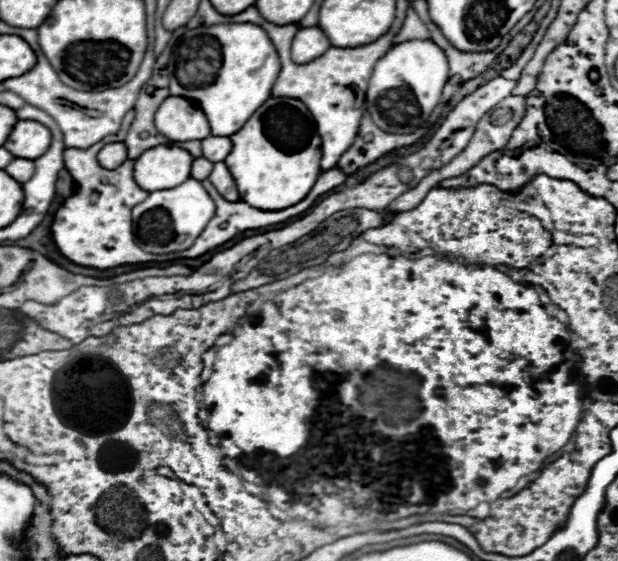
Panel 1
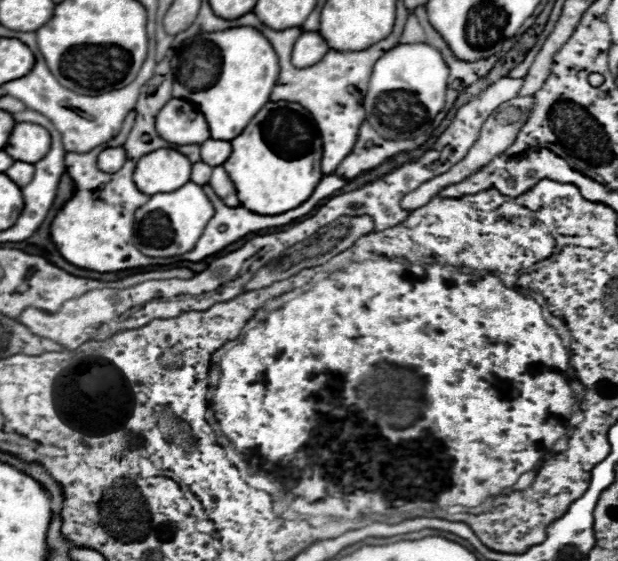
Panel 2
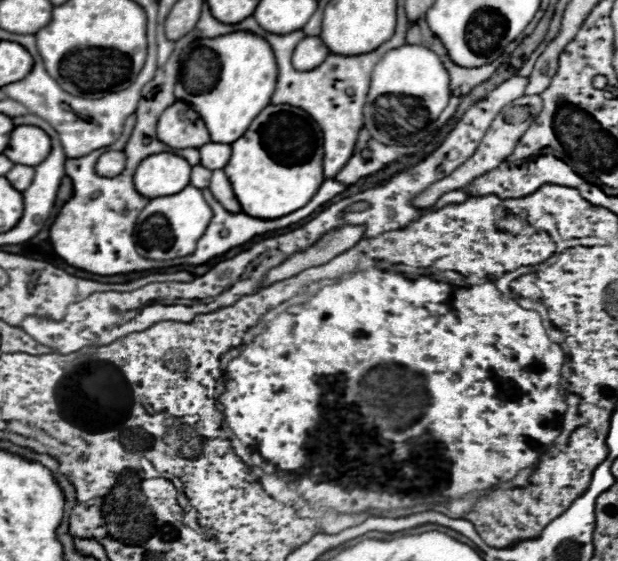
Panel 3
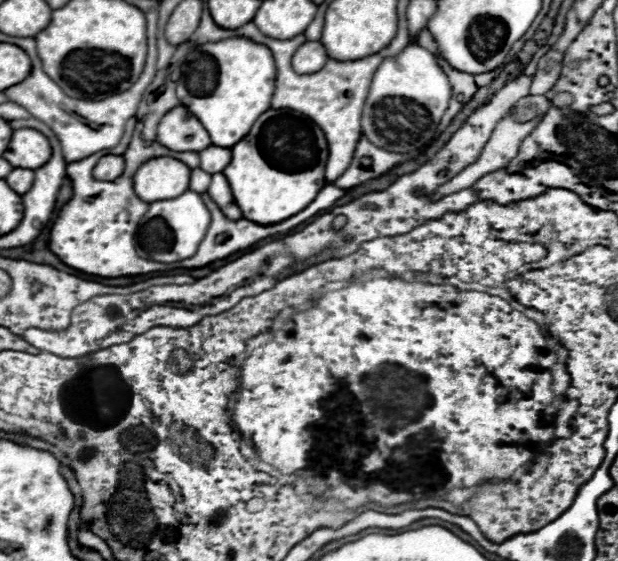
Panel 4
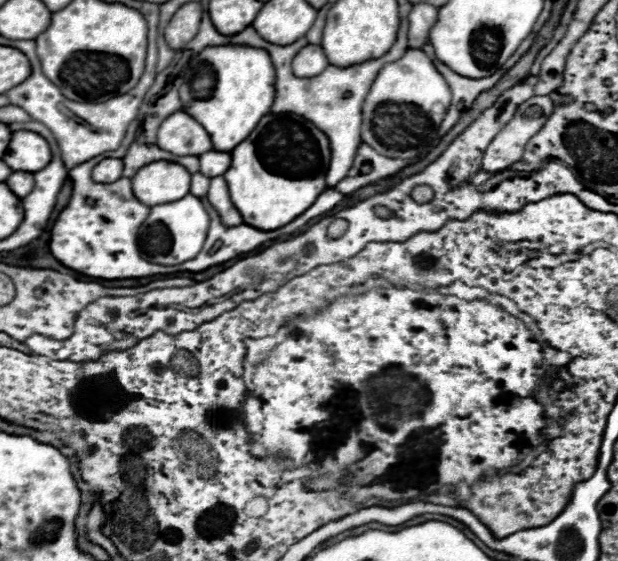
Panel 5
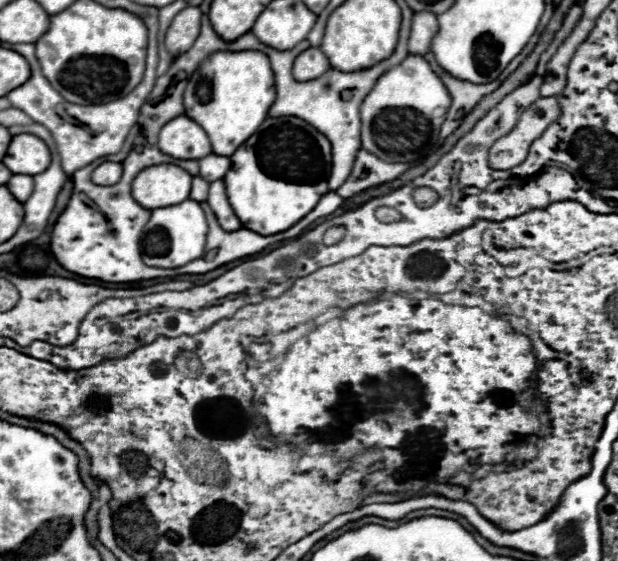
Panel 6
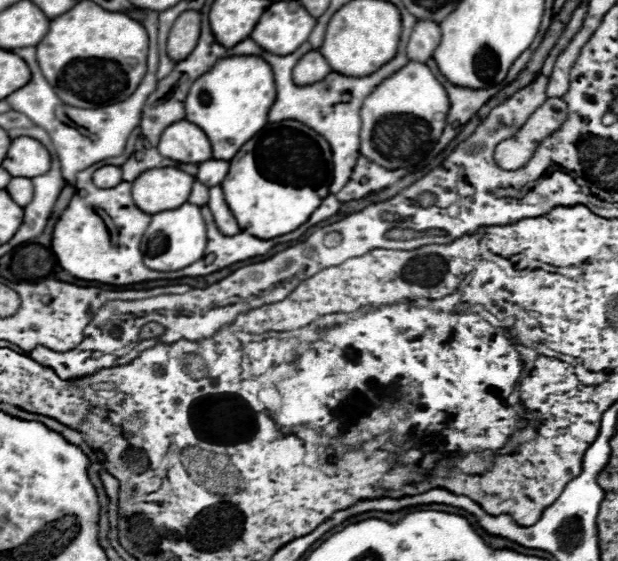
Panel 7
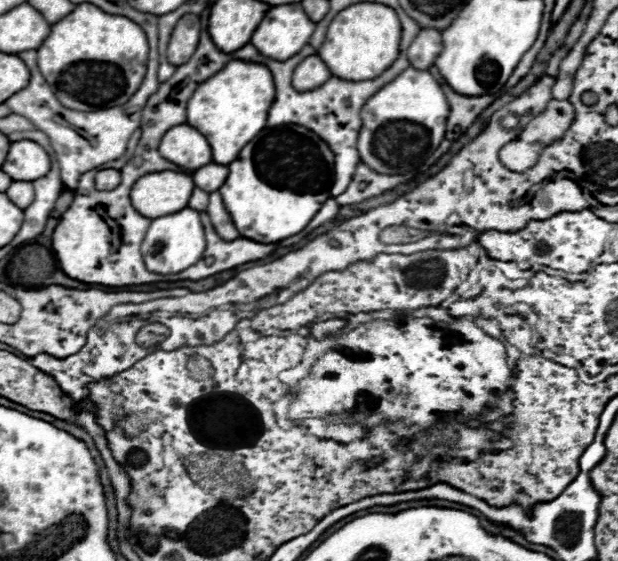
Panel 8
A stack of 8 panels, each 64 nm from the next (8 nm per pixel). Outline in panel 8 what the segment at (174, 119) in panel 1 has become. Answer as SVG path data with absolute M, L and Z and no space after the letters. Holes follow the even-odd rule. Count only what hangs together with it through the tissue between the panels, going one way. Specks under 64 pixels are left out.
M178 124L166 132L160 140L158 152L162 158L184 170L198 170L200 166L212 162L210 144L206 138L202 138L202 134L198 134L198 130L188 124Z

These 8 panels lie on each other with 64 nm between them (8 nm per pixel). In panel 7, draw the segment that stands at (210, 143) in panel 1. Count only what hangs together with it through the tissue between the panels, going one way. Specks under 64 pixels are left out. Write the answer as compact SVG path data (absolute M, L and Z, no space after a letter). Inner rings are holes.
M210 158L210 162L198 164L196 180L200 180L202 184L206 184L210 188L210 186L220 184L226 178L226 174L228 174L228 162L218 162L218 160Z

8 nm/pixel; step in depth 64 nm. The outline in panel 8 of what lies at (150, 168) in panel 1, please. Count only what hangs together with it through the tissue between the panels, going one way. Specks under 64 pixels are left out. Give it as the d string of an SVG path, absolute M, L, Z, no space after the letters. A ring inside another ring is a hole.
M162 170L138 178L132 186L130 200L142 216L158 218L188 206L192 190L194 180L190 174Z

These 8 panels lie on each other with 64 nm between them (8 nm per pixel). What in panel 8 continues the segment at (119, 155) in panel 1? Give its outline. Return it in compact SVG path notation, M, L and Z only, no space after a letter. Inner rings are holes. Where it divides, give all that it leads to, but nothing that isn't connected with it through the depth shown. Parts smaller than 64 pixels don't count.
M114 168L100 170L96 174L96 188L98 190L114 190L120 184L120 172Z

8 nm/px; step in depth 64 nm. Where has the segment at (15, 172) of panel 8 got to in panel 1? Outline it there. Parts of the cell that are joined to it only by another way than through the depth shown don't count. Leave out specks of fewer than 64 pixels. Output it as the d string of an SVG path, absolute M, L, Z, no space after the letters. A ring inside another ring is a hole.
M18 120L18 126L10 132L4 148L18 158L34 160L48 150L50 138L50 130L44 124L34 120Z

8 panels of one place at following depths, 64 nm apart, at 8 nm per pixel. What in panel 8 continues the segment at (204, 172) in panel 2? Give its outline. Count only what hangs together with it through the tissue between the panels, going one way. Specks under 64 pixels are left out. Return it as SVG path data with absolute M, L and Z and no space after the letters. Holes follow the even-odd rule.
M194 186L194 190L192 190L192 196L190 196L190 200L188 200L188 206L190 208L194 208L194 210L206 210L206 206L208 206L208 194L204 192L204 190L198 190L196 186Z

